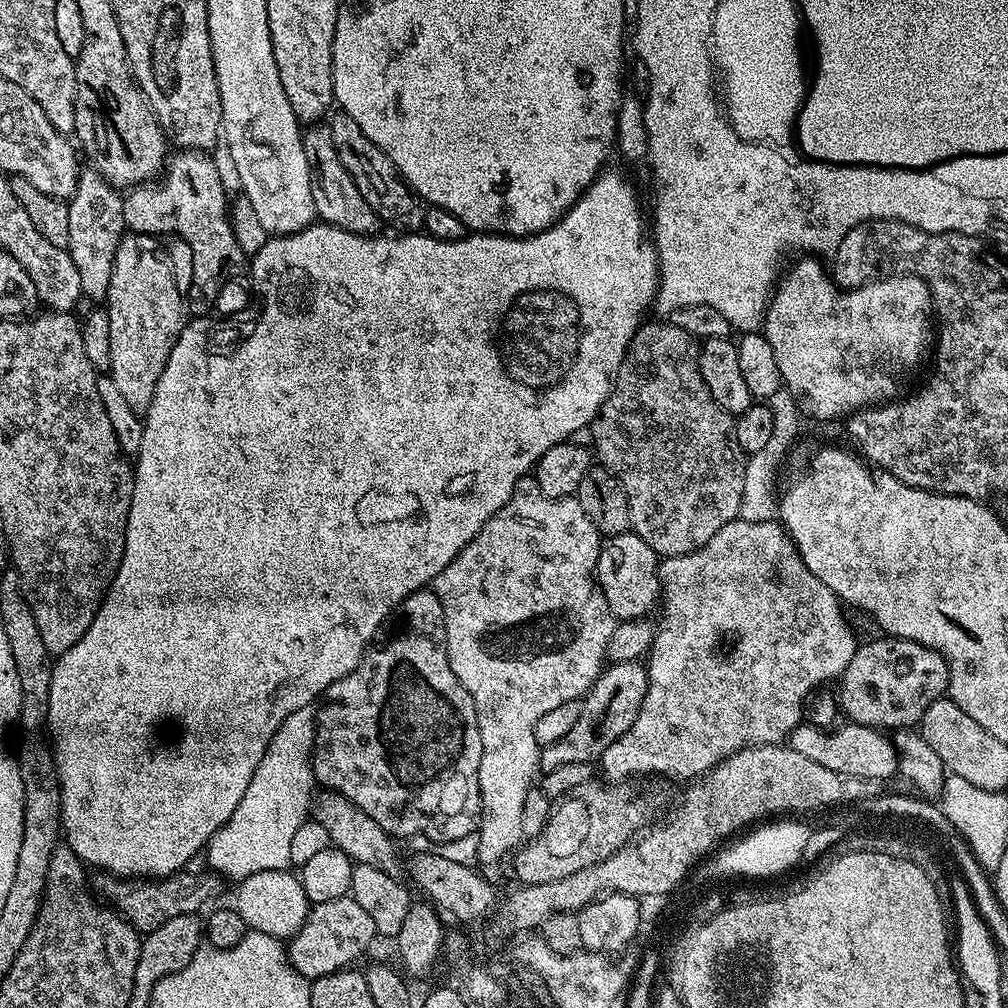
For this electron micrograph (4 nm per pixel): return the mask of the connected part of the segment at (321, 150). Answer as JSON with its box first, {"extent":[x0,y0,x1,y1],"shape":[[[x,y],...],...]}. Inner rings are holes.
{"extent":[303,122,382,236],"shape":[[[317,122],[303,129],[306,162],[310,162],[310,195],[314,197],[314,210],[323,223],[338,226],[342,230],[350,230],[359,236],[374,236],[381,231],[382,221],[379,214],[362,198],[358,186],[354,186],[354,178],[342,166],[338,158],[338,150],[334,150],[332,130],[327,123]]]}

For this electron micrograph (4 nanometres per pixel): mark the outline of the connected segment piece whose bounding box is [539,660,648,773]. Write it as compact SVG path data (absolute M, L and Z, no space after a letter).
M640 660L609 663L592 683L582 718L578 718L578 723L566 734L566 738L541 748L539 771L546 773L558 770L558 766L566 766L570 762L595 765L606 746L614 746L614 742L618 742L618 738L622 738L622 734L634 726L634 718L638 718L638 710L642 710L642 702L647 693L648 670Z

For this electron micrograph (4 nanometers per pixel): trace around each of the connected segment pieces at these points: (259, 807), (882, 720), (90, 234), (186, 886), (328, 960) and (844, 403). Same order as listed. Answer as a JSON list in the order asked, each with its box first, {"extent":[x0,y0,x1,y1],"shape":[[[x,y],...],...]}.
[{"extent":[206,706,317,882],"shape":[[[309,706],[302,710],[294,710],[282,726],[270,738],[270,746],[266,746],[266,754],[262,754],[262,762],[258,762],[258,770],[254,770],[254,776],[246,788],[245,794],[238,807],[231,814],[223,827],[208,840],[206,857],[209,866],[217,875],[230,878],[233,882],[239,882],[260,871],[274,871],[289,869],[292,864],[290,858],[290,842],[302,826],[304,820],[309,819],[314,805],[314,777],[312,774],[312,751],[316,741],[316,714],[317,709]]]},{"extent":[838,635,948,730],"shape":[[[885,635],[884,640],[872,640],[869,644],[861,643],[857,647],[854,658],[850,658],[850,666],[846,666],[844,675],[839,681],[838,704],[844,707],[849,721],[864,724],[867,728],[881,730],[908,730],[919,725],[926,710],[941,699],[948,691],[948,663],[932,648],[922,646],[919,642],[898,640],[895,636]]]},{"extent":[67,166,126,302],"shape":[[[88,166],[81,171],[67,206],[70,214],[70,242],[67,250],[78,270],[82,293],[93,302],[107,301],[114,254],[126,235],[124,196],[110,182],[106,182],[106,178],[102,178],[95,168]]]},{"extent":[108,870,222,934],"shape":[[[181,870],[149,882],[140,882],[137,883],[140,884],[138,886],[134,886],[135,883],[130,880],[112,880],[108,886],[113,900],[111,903],[142,934],[153,932],[170,918],[188,913],[197,915],[206,902],[217,896],[222,882],[212,872],[196,875],[188,871],[190,870]]]},{"extent":[286,894,377,982],"shape":[[[347,894],[328,902],[312,904],[305,924],[291,938],[286,951],[292,968],[311,982],[355,965],[352,963],[371,946],[372,939],[377,939],[377,936],[374,918],[370,918],[370,914]]]},{"extent":[762,258,933,420],"shape":[[[800,258],[792,269],[785,271],[779,277],[778,283],[768,301],[768,312],[764,315],[762,334],[770,342],[770,350],[774,350],[774,358],[778,358],[778,370],[783,387],[788,389],[789,394],[796,400],[796,405],[800,407],[801,413],[805,417],[813,416],[816,420],[836,420],[847,417],[849,414],[863,410],[869,406],[879,405],[881,402],[888,402],[897,395],[896,375],[904,372],[907,368],[912,368],[920,360],[920,355],[924,352],[924,331],[928,328],[928,312],[933,311],[932,292],[928,288],[928,283],[920,276],[911,274],[891,274],[883,278],[869,280],[866,284],[860,284],[857,288],[841,290],[837,288],[835,280],[832,279],[829,269],[819,264],[816,258]]]}]

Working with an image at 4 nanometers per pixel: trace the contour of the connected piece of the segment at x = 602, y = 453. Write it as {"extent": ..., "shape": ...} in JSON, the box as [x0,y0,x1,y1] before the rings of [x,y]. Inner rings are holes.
{"extent":[590,322,748,558],"shape":[[[645,322],[637,330],[635,338],[632,339],[632,345],[628,348],[628,355],[620,363],[620,371],[616,374],[612,393],[604,400],[600,413],[592,421],[590,433],[592,432],[593,445],[591,444],[591,447],[594,449],[595,459],[607,472],[612,473],[614,478],[618,478],[622,490],[626,490],[628,505],[630,506],[630,518],[632,519],[631,531],[637,532],[642,538],[642,542],[646,542],[646,546],[650,546],[650,550],[654,550],[657,557],[663,558],[690,554],[694,550],[706,546],[706,542],[710,542],[710,538],[714,538],[714,534],[718,534],[718,530],[722,530],[722,526],[726,526],[731,520],[739,517],[742,485],[746,482],[748,461],[742,446],[738,446],[734,417],[726,410],[722,410],[722,406],[718,406],[718,402],[714,402],[714,398],[702,378],[700,349],[697,341],[690,334],[686,334],[686,330],[678,330],[678,326],[674,326],[671,322],[656,323],[660,324]]]}

